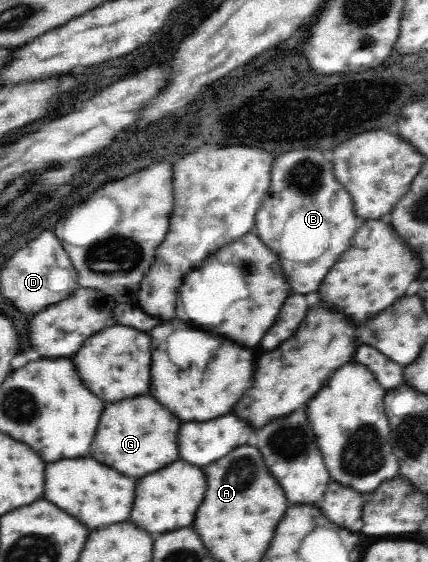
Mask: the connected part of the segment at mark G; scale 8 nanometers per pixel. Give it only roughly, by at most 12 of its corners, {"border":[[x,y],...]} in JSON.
{"border":[[152,397],[106,405],[90,455],[144,477],[178,459]]}

